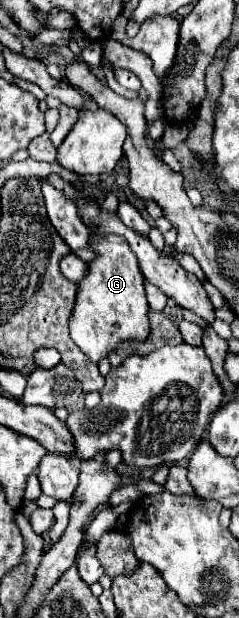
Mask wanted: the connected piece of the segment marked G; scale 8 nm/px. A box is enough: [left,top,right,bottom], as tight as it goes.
[70,236,150,364]

